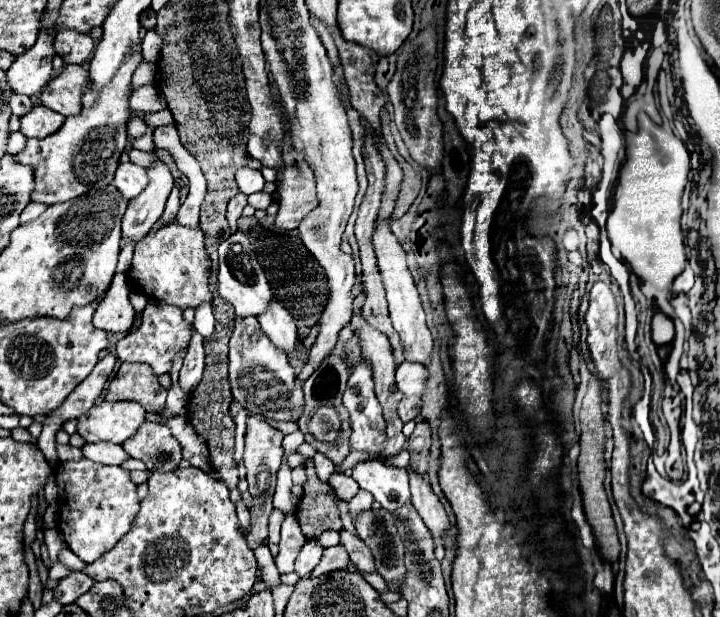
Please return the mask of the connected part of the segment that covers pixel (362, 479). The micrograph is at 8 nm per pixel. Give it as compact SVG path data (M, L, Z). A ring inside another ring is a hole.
M370 460L356 464L352 478L362 490L368 490L384 510L396 512L410 502L408 472L404 468L390 468L382 460Z

